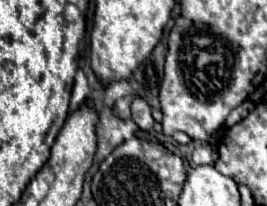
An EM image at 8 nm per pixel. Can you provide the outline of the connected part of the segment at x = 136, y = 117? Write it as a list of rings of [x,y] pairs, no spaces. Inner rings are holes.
[[[134,98],[132,100],[132,120],[144,132],[150,132],[152,126],[154,126],[154,118],[150,114],[150,106],[142,98]]]

